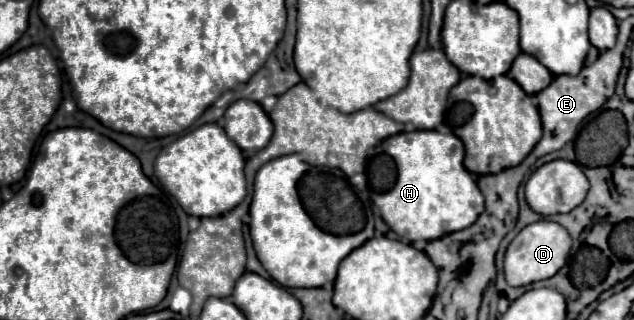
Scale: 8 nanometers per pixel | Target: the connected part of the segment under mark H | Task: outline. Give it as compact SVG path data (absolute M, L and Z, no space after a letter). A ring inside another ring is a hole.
M437 130L401 132L379 146L367 164L371 200L385 224L409 242L429 242L471 226L485 210L483 194L463 166L463 142Z

